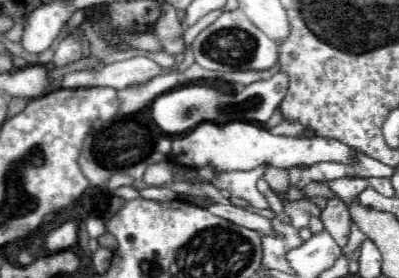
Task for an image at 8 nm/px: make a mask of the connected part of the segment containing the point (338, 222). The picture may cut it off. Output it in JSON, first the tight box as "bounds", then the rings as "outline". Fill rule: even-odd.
{"bounds":[320,197,352,247],"outline":[[[336,197],[326,199],[326,207],[320,213],[320,221],[324,223],[324,227],[330,231],[330,235],[340,247],[348,241],[352,219],[350,219],[350,211],[346,203],[342,203]]]}

